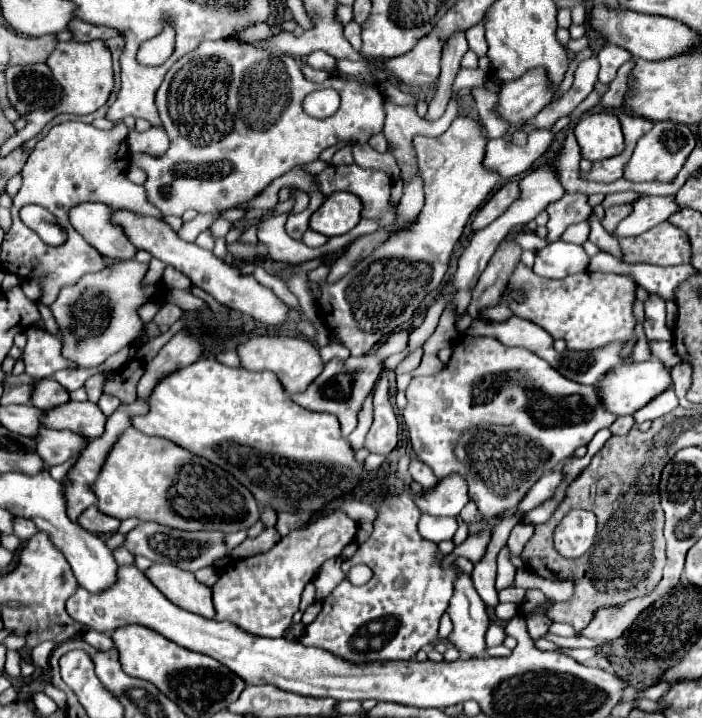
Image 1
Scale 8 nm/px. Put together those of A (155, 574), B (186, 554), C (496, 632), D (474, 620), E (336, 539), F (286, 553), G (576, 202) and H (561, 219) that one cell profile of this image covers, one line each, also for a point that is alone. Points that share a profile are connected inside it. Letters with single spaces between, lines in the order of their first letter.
A
B
C
D
E F
G H

